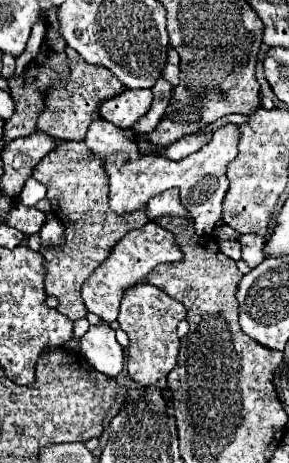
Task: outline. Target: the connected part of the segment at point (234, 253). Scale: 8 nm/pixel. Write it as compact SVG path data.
M218 241L220 251L230 257L231 259L238 261L241 259L241 245L239 241Z

